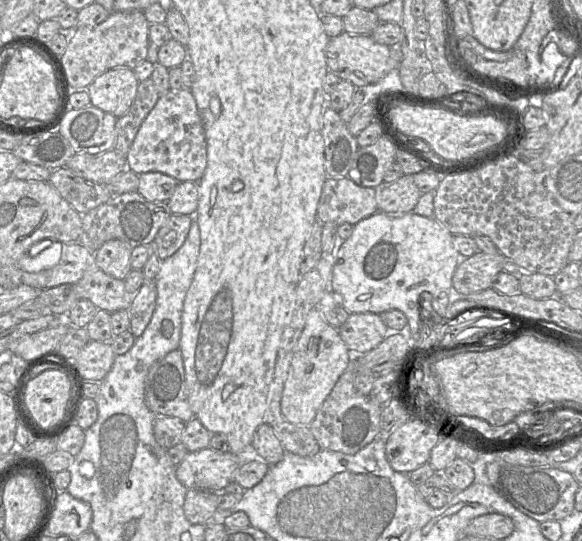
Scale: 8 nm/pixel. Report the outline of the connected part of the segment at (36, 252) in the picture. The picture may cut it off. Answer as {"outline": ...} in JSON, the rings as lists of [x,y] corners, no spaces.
{"outline":[[[42,240],[32,245],[27,253],[20,258],[18,267],[29,273],[52,268],[59,262],[61,249],[61,242]]]}

